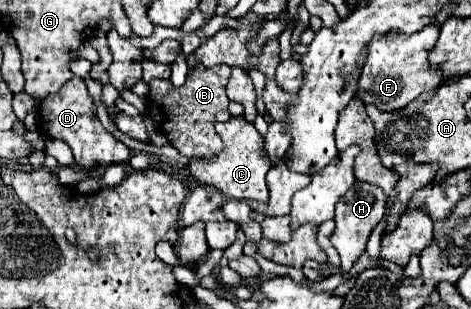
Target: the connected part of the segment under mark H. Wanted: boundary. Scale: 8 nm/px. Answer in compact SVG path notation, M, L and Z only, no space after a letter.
M356 181L348 189L348 193L340 197L340 201L336 203L336 229L330 237L332 245L342 257L342 265L338 269L340 273L348 273L352 265L358 261L358 257L364 253L372 229L384 219L384 211L386 211L386 195L374 185L362 185L362 181Z

